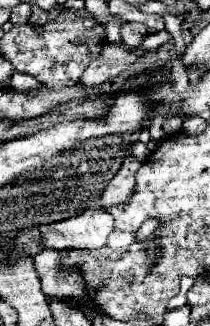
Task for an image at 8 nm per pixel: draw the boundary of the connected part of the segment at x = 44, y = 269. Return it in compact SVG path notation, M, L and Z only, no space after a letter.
M45 248L35 256L35 272L41 280L43 294L47 298L59 298L59 300L73 298L79 304L87 304L89 296L85 290L85 280L79 268L71 270L71 266L61 264L65 254L67 250L55 252L51 248Z

